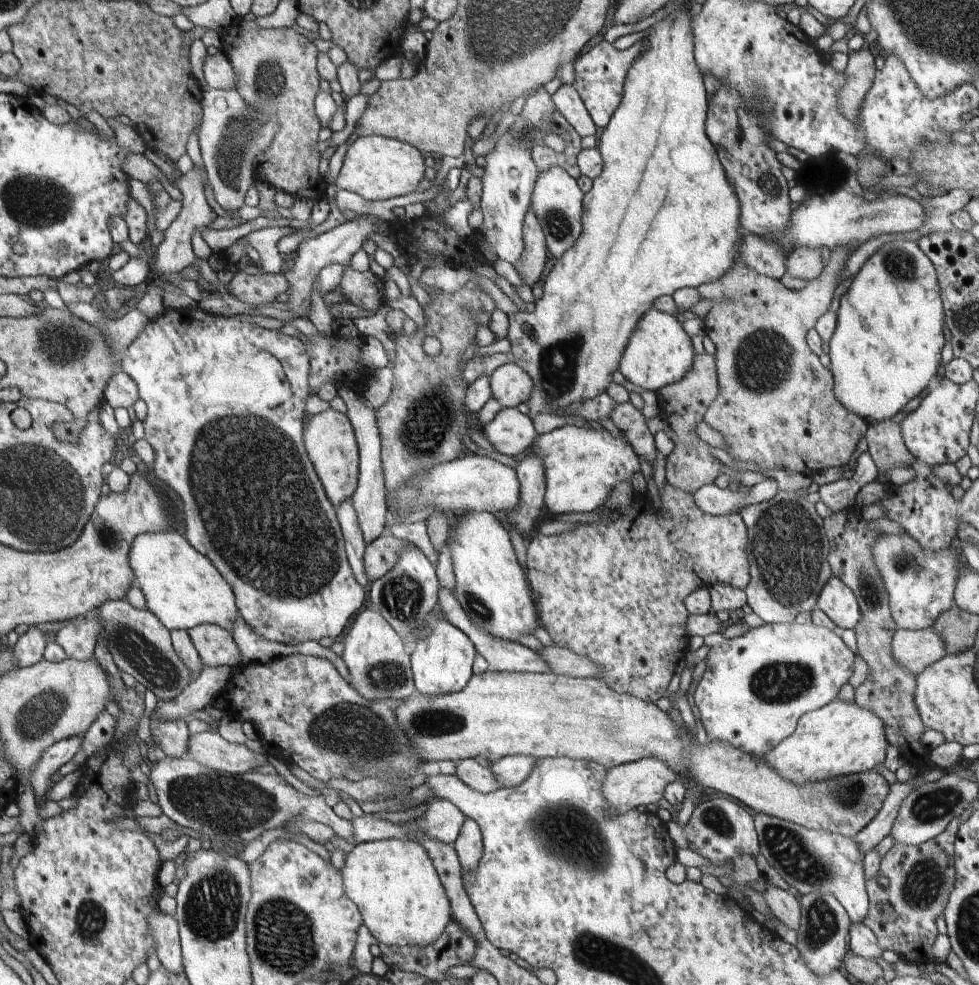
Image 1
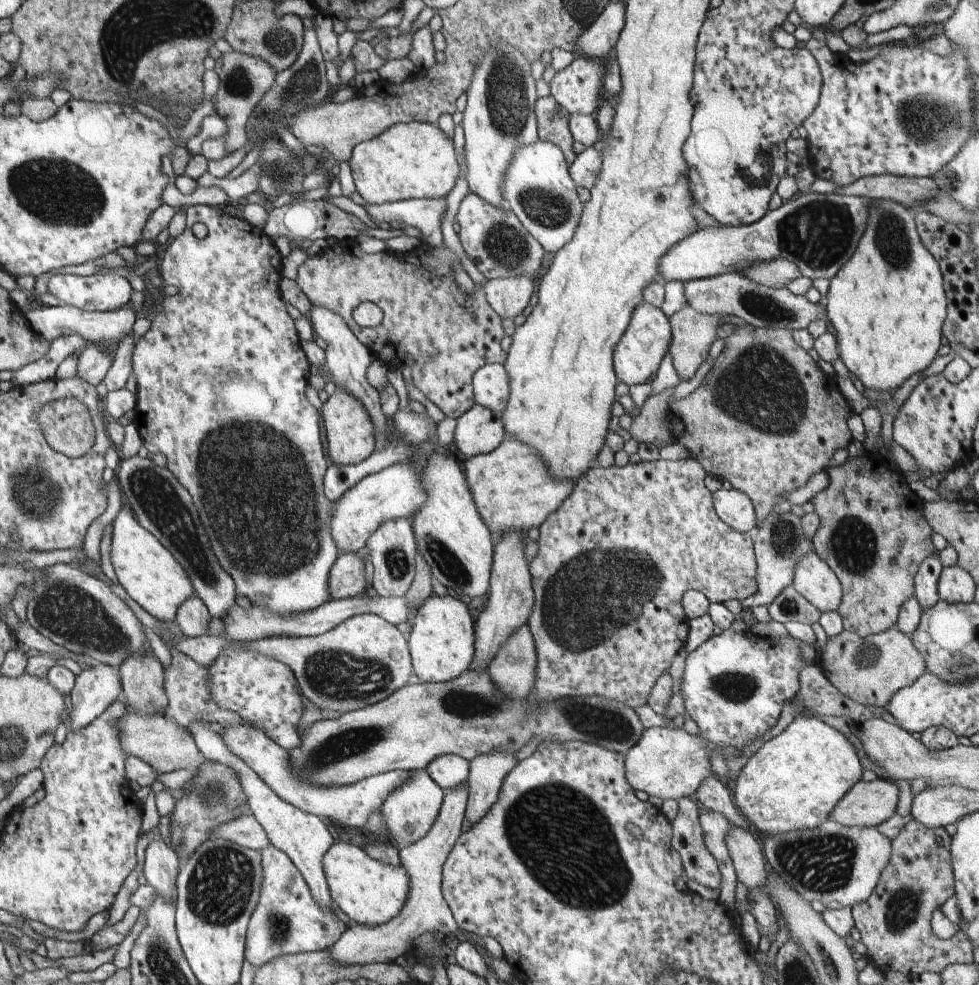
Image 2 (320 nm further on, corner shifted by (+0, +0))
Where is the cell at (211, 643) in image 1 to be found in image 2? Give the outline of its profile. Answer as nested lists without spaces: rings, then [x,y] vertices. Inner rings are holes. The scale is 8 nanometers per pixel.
[[[195,592],[179,606],[178,613],[175,614],[177,625],[184,636],[188,637],[204,635],[204,630],[208,628],[211,618],[206,604]]]

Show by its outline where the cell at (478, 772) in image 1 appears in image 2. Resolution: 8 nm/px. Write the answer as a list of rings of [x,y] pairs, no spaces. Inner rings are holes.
[[[443,754],[436,757],[425,768],[428,774],[447,792],[465,783],[469,773],[469,762],[455,754]]]

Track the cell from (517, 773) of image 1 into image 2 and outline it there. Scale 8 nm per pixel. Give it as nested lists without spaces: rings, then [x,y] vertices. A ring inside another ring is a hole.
[[[468,786],[446,792],[435,824],[426,836],[408,846],[400,847],[401,865],[410,877],[409,893],[400,912],[380,926],[350,923],[346,932],[331,946],[331,957],[343,965],[365,965],[368,963],[394,962],[398,956],[410,951],[415,939],[424,933],[440,936],[456,932],[459,926],[442,892],[442,869],[454,843],[459,839],[468,798]]]

